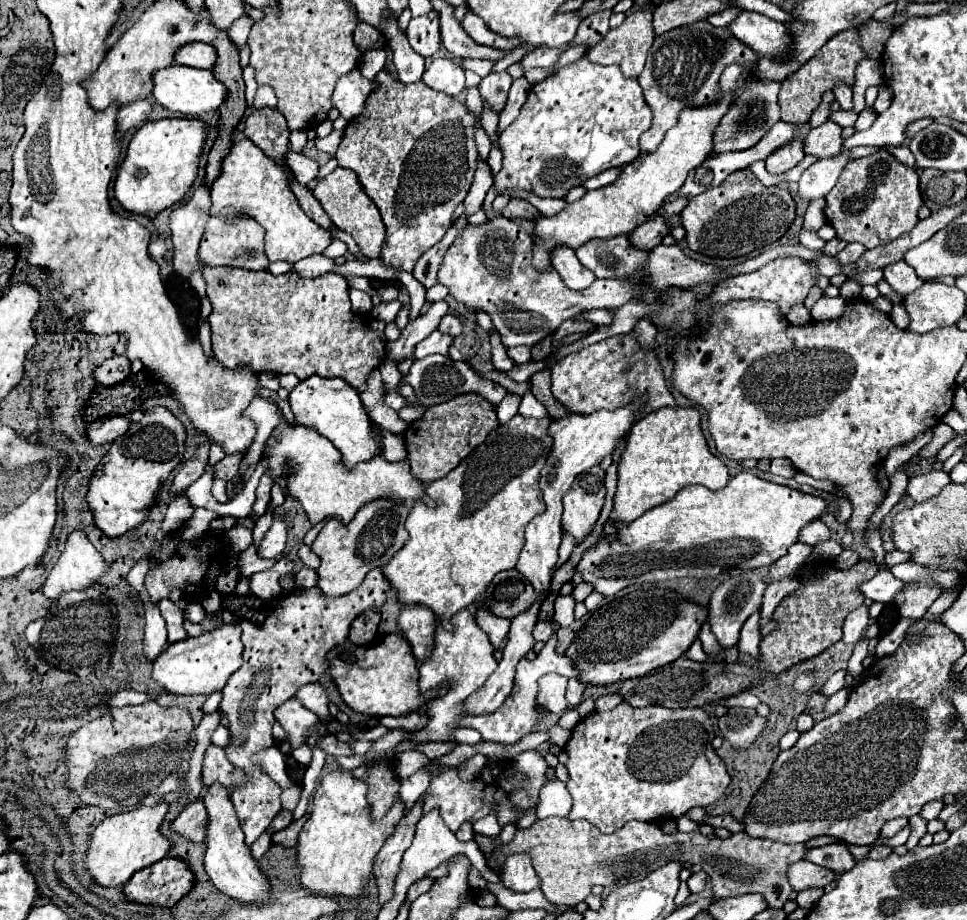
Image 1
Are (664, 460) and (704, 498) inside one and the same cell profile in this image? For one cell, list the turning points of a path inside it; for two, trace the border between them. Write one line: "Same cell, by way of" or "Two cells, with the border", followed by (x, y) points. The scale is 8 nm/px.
Two cells, with the border (616, 522), (622, 525), (629, 525), (651, 508), (672, 500), (687, 486), (701, 485), (706, 486), (709, 490), (722, 490), (729, 483), (730, 477)

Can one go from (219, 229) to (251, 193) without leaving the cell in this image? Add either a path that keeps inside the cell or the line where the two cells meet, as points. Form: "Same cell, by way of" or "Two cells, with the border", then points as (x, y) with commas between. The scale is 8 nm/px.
Two cells, with the border (212, 215), (222, 213), (224, 217), (231, 217), (234, 213), (241, 211), (257, 220), (266, 230), (264, 239), (265, 252), (270, 262)

